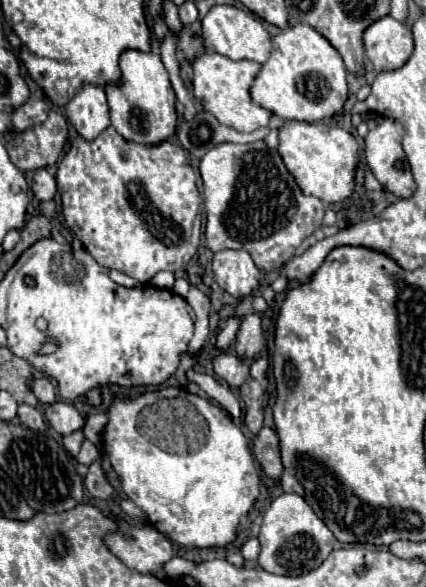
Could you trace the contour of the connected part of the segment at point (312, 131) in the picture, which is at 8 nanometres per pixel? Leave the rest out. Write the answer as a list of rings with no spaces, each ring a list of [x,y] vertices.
[[[285,122],[279,128],[279,154],[285,168],[293,174],[295,182],[305,196],[315,196],[327,204],[343,202],[353,192],[353,176],[357,168],[357,140],[343,128],[331,124]]]

